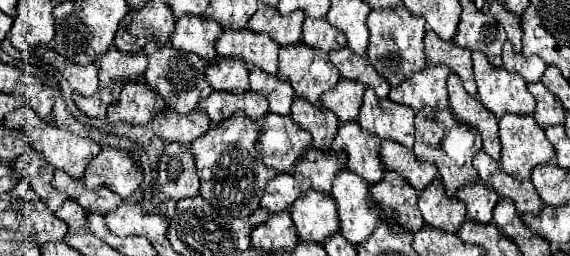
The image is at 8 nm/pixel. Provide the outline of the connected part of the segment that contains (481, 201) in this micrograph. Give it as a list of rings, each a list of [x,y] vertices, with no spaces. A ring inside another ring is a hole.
[[[476,181],[474,185],[462,189],[462,193],[458,193],[458,199],[466,205],[468,219],[488,225],[492,221],[492,211],[500,197],[496,193],[490,193],[490,189],[482,185],[482,181]]]

